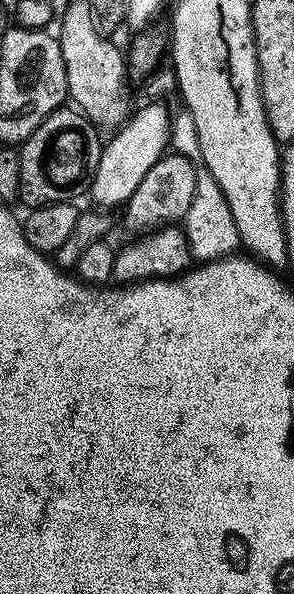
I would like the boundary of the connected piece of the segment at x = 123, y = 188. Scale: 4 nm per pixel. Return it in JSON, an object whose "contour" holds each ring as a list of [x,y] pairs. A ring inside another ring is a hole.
{"contour":[[[150,100],[147,106],[142,106],[133,111],[127,118],[123,126],[119,126],[117,130],[109,135],[108,141],[103,145],[102,155],[100,156],[100,164],[96,164],[96,172],[94,178],[90,181],[89,197],[94,197],[95,207],[106,208],[102,206],[118,206],[121,207],[132,196],[132,192],[136,192],[136,188],[140,188],[140,180],[144,180],[148,168],[152,168],[152,164],[156,164],[156,160],[160,160],[163,154],[167,153],[170,141],[170,127],[172,125],[171,111],[166,111],[161,106],[161,101]]]}

